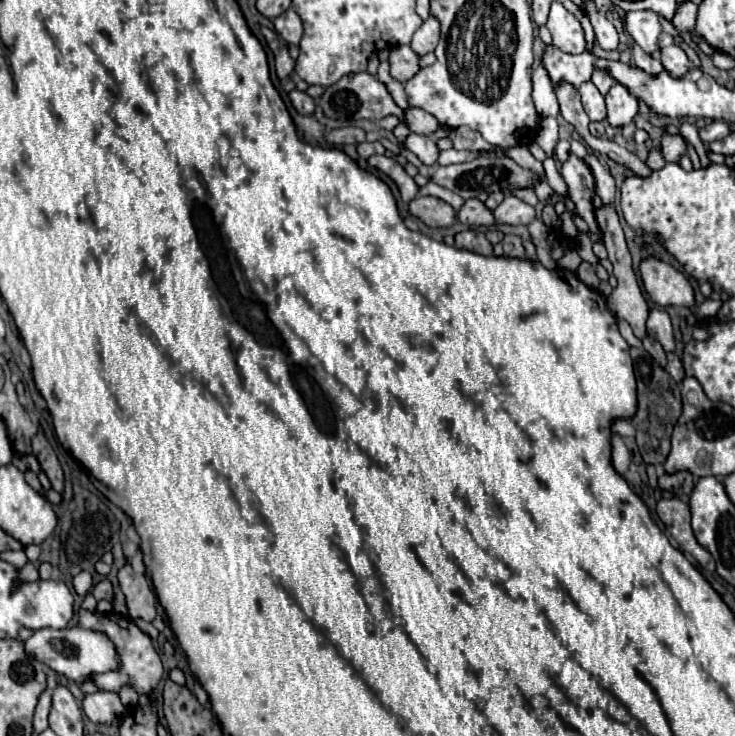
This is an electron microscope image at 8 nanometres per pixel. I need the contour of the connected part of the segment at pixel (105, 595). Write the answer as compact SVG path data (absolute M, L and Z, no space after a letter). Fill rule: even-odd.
M103 579L101 583L97 583L93 589L91 589L91 593L93 593L93 597L97 599L97 601L101 601L101 599L113 599L113 587L111 587L111 583L107 581L107 579Z

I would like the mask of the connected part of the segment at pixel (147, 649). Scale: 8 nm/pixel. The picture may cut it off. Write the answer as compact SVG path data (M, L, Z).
M81 609L79 611L79 625L85 627L85 629L93 629L93 631L103 631L117 647L117 653L119 653L119 659L121 659L121 667L119 671L109 671L105 675L97 675L93 677L95 685L103 691L113 691L117 693L123 685L127 683L133 683L135 691L141 693L141 695L149 695L151 689L155 689L161 681L161 675L163 675L163 665L161 665L161 659L151 643L151 637L145 635L129 617L123 617L115 611L111 613L91 613L91 611L85 611Z

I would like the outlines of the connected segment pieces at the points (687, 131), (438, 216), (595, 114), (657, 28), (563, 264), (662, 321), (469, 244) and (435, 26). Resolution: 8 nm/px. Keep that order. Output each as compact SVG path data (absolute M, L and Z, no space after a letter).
M683 123L679 128L679 134L694 147L701 159L701 167L709 167L711 159L707 157L707 146L701 141L695 124Z
M415 197L409 203L409 211L429 227L451 227L457 223L457 211L439 197Z
M587 81L579 87L579 93L589 119L603 121L607 117L607 107L605 107L605 97L599 93L599 89L591 81Z
M637 11L637 13L627 13L627 21L625 27L629 31L629 35L633 37L633 41L647 53L647 55L655 55L661 47L659 47L659 35L663 31L657 13L653 11Z
M567 251L561 259L557 259L557 265L565 271L577 271L579 263L581 263L581 257L577 255L577 251Z
M651 309L647 319L647 335L657 339L667 353L675 349L673 333L671 333L671 321L669 315L663 309Z
M461 231L455 235L455 247L467 249L479 255L493 255L493 245L485 239L483 233L477 231Z
M433 15L427 17L423 21L423 25L417 29L417 33L413 35L413 41L411 41L411 47L415 53L419 55L425 55L429 51L435 51L437 43L441 39L441 23L439 19L435 19Z

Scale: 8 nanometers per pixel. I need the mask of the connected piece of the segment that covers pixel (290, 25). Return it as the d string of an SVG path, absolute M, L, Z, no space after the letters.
M287 9L283 15L279 15L273 21L273 24L280 38L285 39L287 43L295 43L295 45L299 43L303 35L303 23L301 23L301 17L293 9Z

